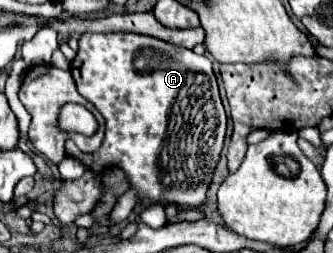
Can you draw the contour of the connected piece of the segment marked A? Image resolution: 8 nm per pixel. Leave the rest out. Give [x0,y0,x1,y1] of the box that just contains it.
[67,32,227,208]

